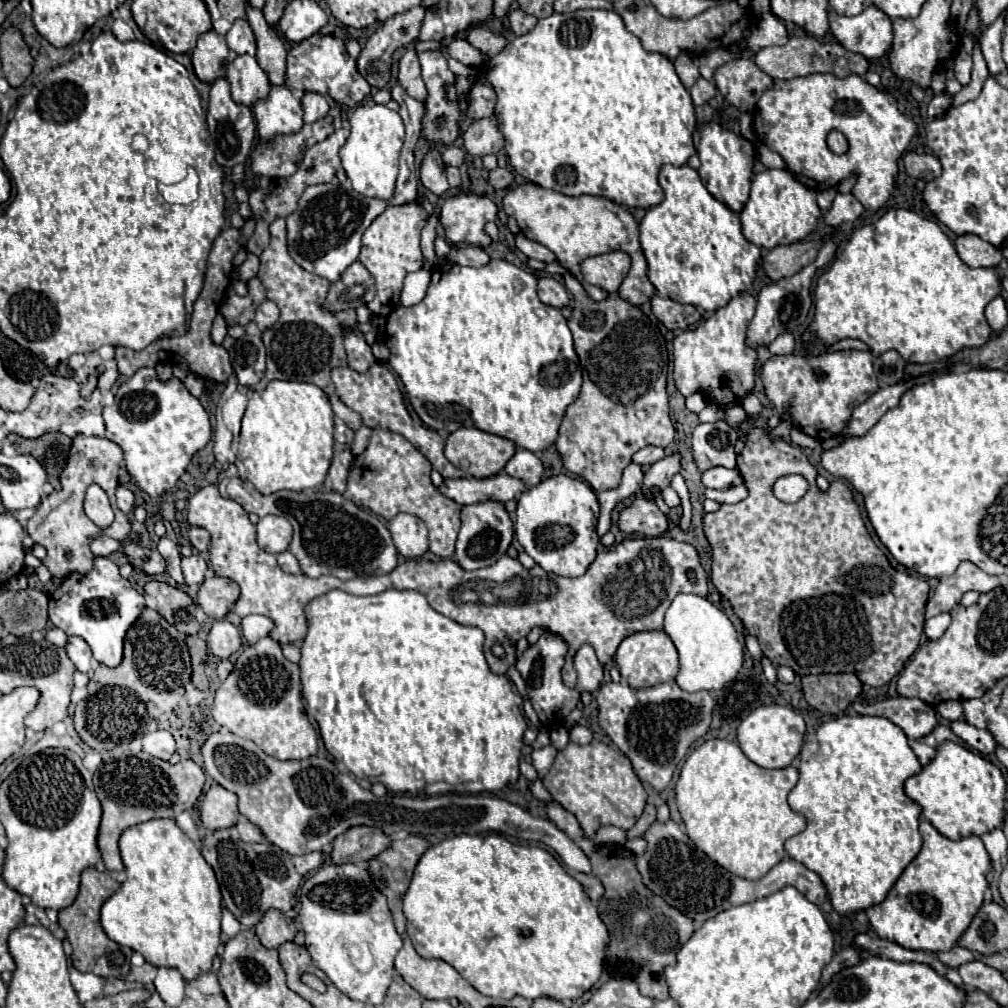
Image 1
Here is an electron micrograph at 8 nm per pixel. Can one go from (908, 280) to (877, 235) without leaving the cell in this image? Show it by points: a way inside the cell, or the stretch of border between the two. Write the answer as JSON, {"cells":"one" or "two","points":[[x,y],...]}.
{"cells":"one","points":[[912,265]]}

